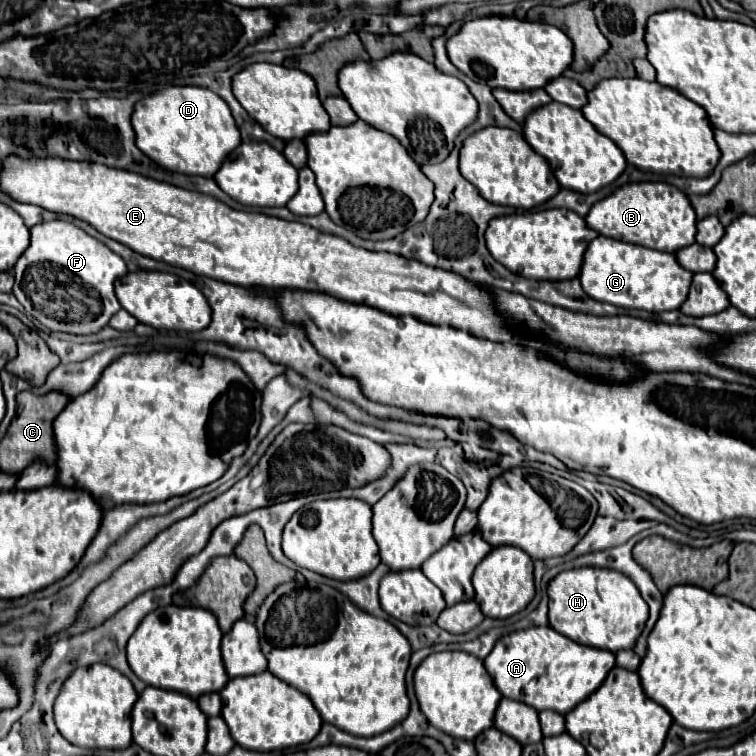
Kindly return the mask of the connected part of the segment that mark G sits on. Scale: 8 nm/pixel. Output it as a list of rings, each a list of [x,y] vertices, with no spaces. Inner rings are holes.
[[[599,235],[589,243],[579,275],[581,287],[591,299],[611,303],[617,307],[645,311],[679,309],[687,299],[691,279],[693,273],[683,269],[673,253],[647,249],[625,241],[615,241],[605,235]]]

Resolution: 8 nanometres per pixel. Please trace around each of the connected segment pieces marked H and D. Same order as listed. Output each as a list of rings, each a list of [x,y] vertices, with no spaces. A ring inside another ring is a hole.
[[[583,567],[563,571],[549,583],[547,595],[549,625],[555,631],[567,635],[569,639],[575,639],[577,643],[609,649],[613,653],[621,649],[633,649],[649,619],[649,607],[635,583],[615,569]]]
[[[167,87],[135,103],[131,115],[137,147],[157,165],[183,175],[213,177],[227,153],[239,143],[241,135],[231,109],[219,95],[203,87]]]

